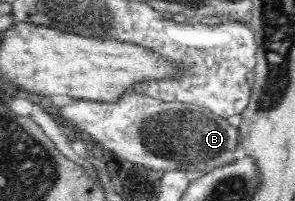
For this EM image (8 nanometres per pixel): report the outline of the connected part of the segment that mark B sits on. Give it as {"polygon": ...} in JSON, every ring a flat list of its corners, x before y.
{"polygon":[[142,93,126,94,120,102,83,101,76,99,71,104,60,107,60,116,80,132,90,135,94,142,100,144,108,155,145,166,150,170,188,172,198,170,209,173,212,170,236,162,236,148,238,148,238,130,228,123,227,119,216,116,203,106,184,104,184,102,162,102]]}

